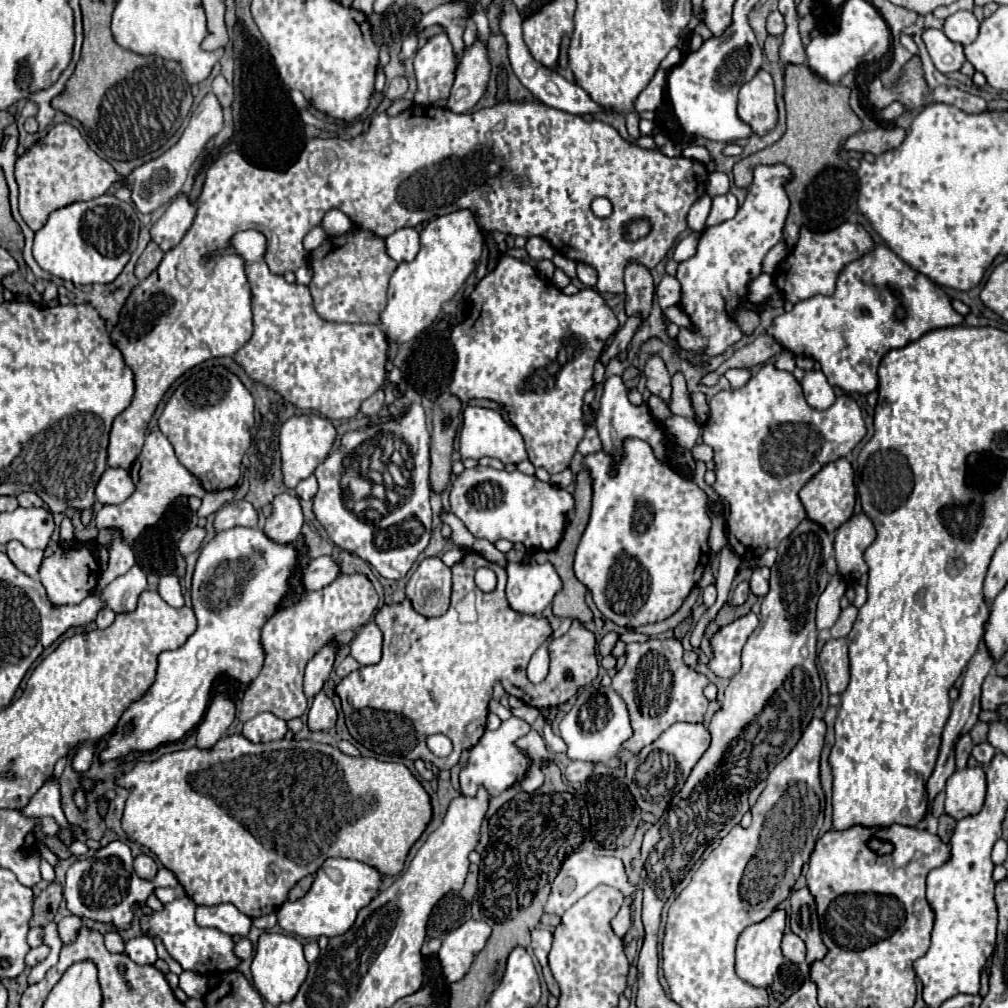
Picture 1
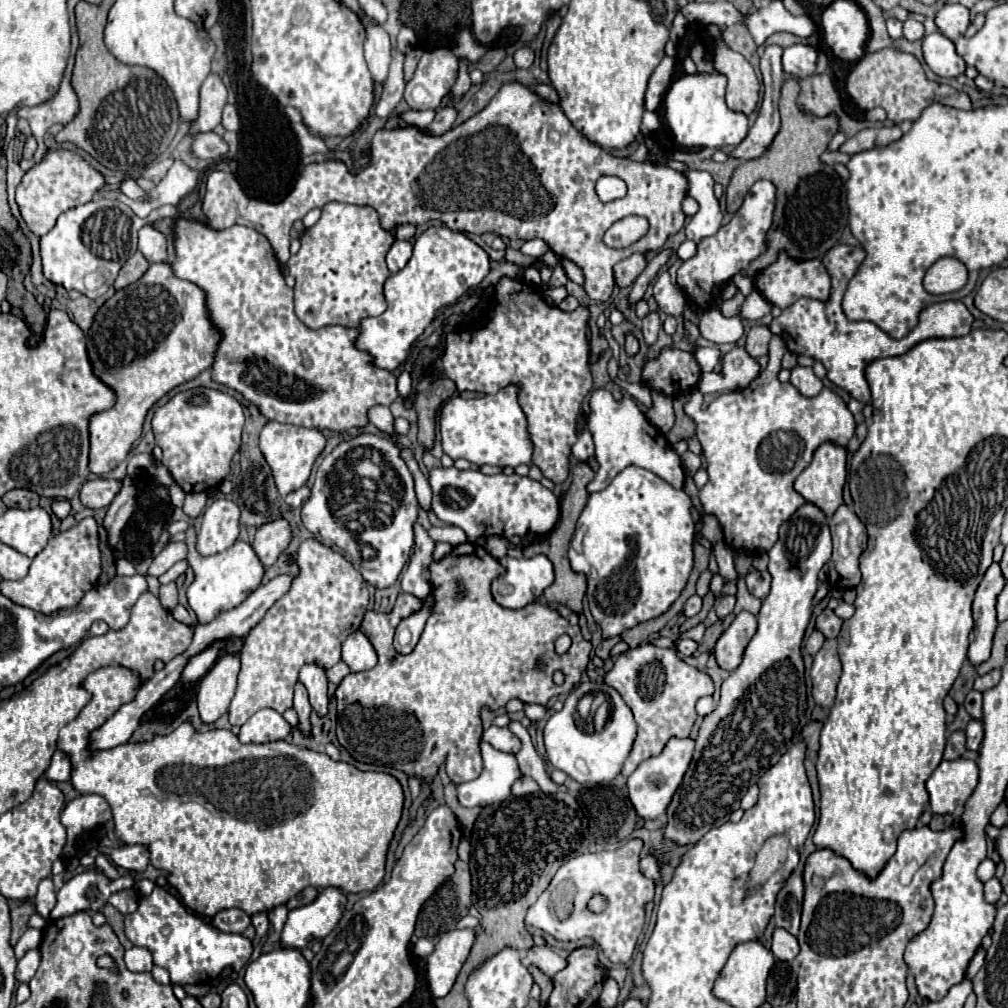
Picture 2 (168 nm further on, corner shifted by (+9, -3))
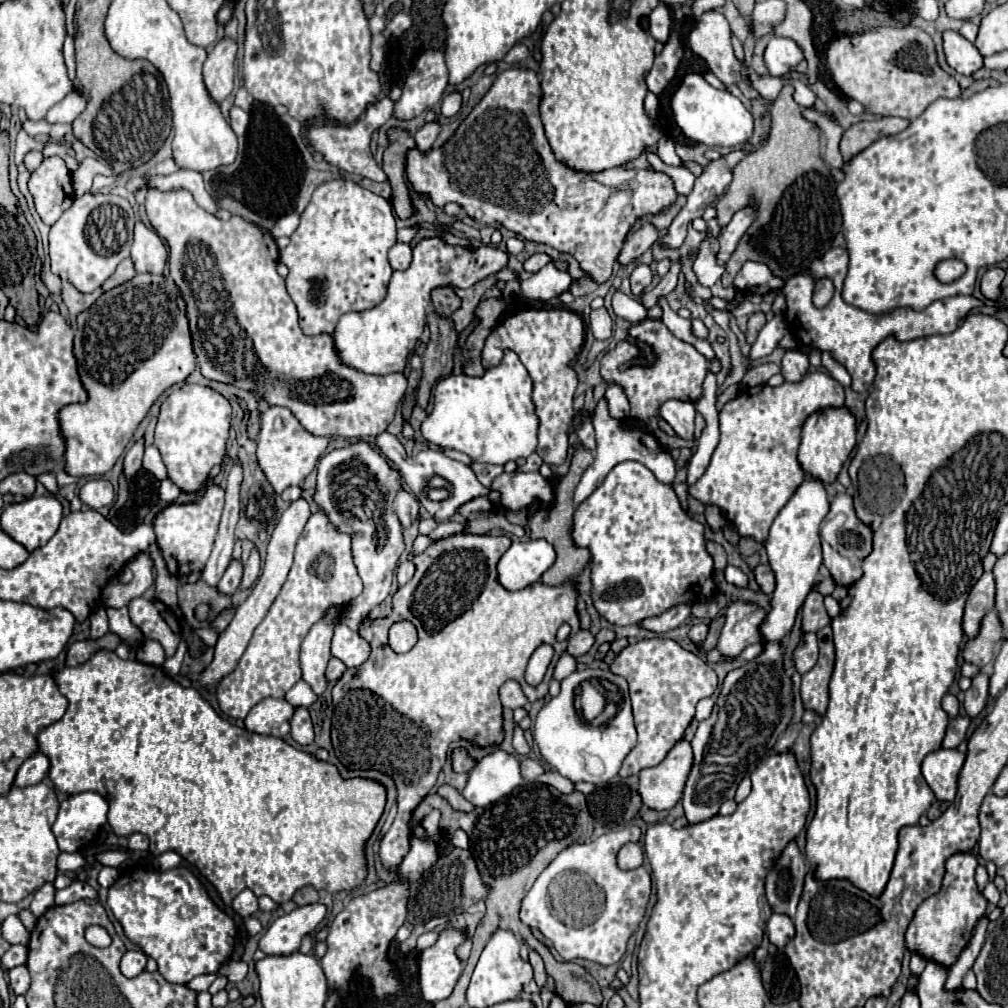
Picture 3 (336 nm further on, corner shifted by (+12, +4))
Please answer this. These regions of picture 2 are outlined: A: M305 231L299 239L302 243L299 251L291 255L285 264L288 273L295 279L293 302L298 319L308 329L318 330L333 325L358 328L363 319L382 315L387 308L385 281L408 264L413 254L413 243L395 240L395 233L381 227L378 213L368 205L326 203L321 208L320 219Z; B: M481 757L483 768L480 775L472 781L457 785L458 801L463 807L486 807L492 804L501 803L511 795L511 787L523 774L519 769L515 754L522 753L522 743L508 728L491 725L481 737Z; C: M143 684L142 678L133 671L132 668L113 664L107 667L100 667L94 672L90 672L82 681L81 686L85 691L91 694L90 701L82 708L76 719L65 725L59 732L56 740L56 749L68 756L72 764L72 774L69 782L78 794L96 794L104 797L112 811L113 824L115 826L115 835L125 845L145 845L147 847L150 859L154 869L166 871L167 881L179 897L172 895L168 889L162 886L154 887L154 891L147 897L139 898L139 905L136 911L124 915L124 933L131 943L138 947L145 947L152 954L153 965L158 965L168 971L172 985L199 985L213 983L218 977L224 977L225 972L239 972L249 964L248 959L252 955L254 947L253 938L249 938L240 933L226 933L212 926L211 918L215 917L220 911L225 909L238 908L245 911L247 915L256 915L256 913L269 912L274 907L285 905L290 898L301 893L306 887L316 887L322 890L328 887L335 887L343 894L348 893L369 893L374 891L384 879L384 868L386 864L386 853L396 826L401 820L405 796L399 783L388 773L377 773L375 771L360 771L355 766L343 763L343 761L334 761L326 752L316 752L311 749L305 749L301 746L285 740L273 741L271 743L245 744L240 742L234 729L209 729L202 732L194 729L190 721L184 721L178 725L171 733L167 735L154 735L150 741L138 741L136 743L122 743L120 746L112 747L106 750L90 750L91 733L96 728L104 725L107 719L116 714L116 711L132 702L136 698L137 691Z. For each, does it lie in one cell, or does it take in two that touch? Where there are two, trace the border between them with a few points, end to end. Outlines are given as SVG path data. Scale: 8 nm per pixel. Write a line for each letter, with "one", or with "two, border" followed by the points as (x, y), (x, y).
A: two, border (395, 240), (385, 257), (387, 268), (391, 273)
B: two, border (482, 740), (489, 742), (498, 750), (514, 754)
C: two, border (180, 897), (180, 900), (189, 909), (209, 919)

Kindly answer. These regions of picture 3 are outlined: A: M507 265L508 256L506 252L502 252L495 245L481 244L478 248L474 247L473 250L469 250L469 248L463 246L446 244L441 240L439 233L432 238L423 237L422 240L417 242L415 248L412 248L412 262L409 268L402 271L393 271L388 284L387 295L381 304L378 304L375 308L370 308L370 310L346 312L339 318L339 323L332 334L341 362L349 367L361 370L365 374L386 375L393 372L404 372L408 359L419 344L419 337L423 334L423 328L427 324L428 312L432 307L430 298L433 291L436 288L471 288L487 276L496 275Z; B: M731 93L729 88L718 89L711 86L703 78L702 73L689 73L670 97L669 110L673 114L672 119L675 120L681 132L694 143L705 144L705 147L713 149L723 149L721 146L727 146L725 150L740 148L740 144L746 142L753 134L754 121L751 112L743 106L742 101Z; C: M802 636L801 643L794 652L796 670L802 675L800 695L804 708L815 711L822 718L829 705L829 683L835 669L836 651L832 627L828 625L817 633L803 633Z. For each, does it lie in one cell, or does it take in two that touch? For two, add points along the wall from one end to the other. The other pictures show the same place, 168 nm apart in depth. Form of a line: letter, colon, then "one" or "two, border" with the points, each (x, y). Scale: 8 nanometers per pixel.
A: one
B: one
C: two, border (816, 633), (818, 649), (816, 661), (807, 671), (801, 674)

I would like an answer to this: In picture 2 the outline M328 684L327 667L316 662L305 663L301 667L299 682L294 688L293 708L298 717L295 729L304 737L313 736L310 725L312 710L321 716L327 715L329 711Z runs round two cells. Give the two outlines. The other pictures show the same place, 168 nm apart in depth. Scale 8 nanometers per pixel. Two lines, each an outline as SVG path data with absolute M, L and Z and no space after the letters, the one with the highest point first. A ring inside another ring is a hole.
M305 663L299 671L299 682L306 687L312 709L318 715L327 715L329 695L327 667L313 663Z
M296 682L293 695L293 708L296 710L298 717L298 724L295 729L300 731L304 737L311 738L312 726L310 725L310 714L312 713L312 706L309 702L309 695L306 687L301 682Z

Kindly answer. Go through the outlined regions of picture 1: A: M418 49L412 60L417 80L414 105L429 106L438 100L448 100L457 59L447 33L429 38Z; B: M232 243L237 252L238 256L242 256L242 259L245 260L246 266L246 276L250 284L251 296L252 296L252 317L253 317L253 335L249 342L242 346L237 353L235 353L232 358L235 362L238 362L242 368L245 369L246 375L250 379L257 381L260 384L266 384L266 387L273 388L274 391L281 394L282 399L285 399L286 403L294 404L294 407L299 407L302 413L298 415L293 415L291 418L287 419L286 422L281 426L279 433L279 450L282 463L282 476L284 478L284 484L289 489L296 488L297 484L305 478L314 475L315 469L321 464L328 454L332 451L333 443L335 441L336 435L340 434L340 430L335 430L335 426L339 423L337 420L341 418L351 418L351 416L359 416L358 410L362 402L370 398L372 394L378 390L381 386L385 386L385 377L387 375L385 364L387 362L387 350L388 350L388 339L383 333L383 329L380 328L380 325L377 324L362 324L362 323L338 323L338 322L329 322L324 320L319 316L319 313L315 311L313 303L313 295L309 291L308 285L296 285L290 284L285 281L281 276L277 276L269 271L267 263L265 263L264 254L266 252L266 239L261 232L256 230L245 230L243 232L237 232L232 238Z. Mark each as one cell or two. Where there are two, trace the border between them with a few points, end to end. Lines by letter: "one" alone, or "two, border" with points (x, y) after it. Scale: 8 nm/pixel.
A: one
B: two, border (303, 412), (315, 411), (335, 422)

